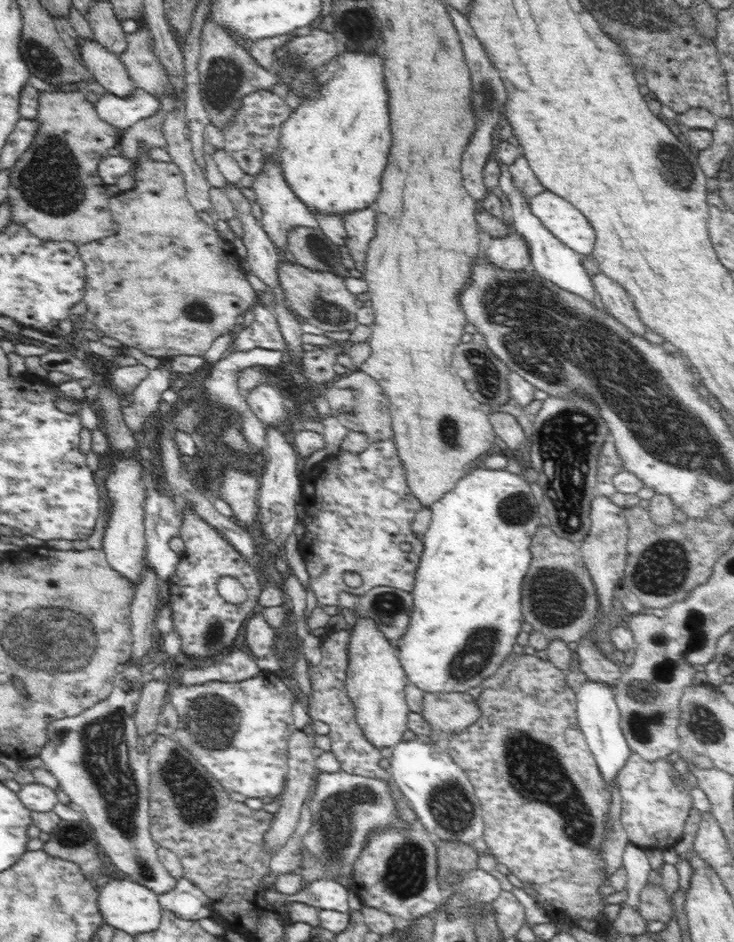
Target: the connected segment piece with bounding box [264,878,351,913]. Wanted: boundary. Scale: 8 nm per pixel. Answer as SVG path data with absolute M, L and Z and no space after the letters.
M320 879L313 880L308 883L303 889L292 895L283 894L275 889L271 889L264 897L268 903L304 903L314 908L324 910L335 910L338 912L348 913L348 896L349 891L335 879Z

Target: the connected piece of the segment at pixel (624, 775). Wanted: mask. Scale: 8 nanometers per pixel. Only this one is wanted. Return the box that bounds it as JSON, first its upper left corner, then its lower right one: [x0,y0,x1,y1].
[615,751,693,850]

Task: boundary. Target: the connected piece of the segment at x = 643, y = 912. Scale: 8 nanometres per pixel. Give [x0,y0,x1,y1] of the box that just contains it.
[638,884,675,924]

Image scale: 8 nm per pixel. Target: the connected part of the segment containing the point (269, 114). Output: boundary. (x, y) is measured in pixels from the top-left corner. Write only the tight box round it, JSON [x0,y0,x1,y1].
[222,90,293,176]

